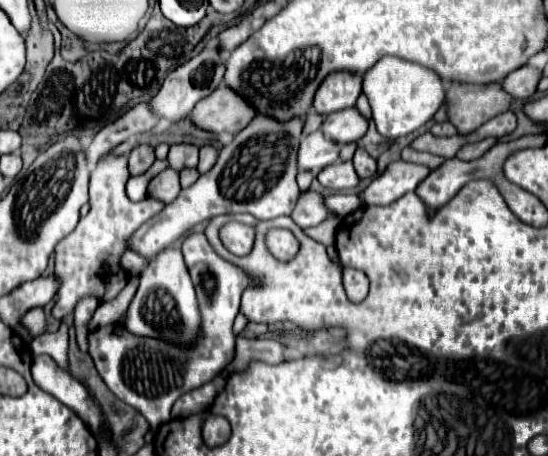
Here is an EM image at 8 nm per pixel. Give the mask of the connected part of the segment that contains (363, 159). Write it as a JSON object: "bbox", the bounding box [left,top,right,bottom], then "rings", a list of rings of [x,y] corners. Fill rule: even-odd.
{"bbox":[354,148,376,178],"rings":[[[358,148],[354,154],[354,168],[360,178],[370,178],[376,174],[376,160],[366,150]]]}

